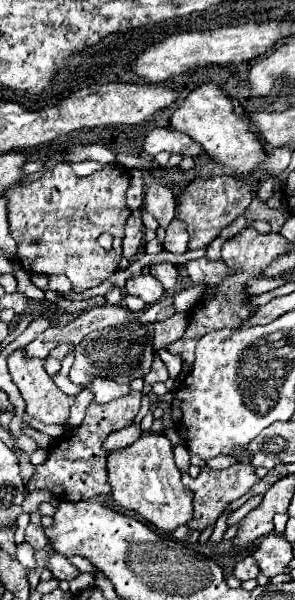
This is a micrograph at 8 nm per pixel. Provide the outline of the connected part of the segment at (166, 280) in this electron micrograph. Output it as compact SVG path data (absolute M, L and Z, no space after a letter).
M171 262L165 264L151 264L149 266L149 274L155 276L165 290L171 290L175 286L175 278L177 278L177 268Z

